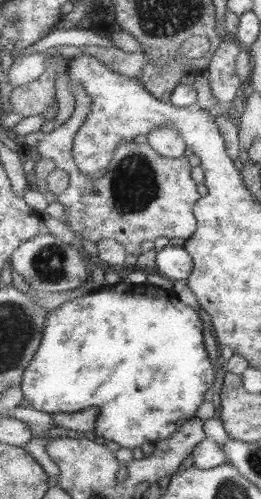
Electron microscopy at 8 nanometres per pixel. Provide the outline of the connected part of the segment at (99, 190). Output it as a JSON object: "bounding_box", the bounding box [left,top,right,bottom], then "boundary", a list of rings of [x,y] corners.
{"bounding_box":[25,79,202,257],"boundary":[[[70,79],[69,88],[75,97],[75,110],[66,124],[61,127],[52,126],[37,134],[25,136],[26,143],[38,150],[41,158],[53,159],[57,168],[70,174],[70,183],[65,193],[58,197],[58,200],[66,206],[66,221],[68,221],[69,229],[76,231],[96,245],[104,239],[115,239],[126,247],[129,254],[138,257],[143,251],[145,241],[155,241],[159,237],[191,239],[198,230],[198,219],[194,214],[194,207],[202,197],[198,190],[198,182],[193,176],[193,167],[189,164],[187,156],[168,158],[155,151],[151,144],[144,146],[127,141],[121,143],[117,151],[113,153],[113,161],[105,176],[97,178],[86,176],[74,160],[74,141],[92,110],[92,97],[88,96],[85,88],[78,81]]]}

